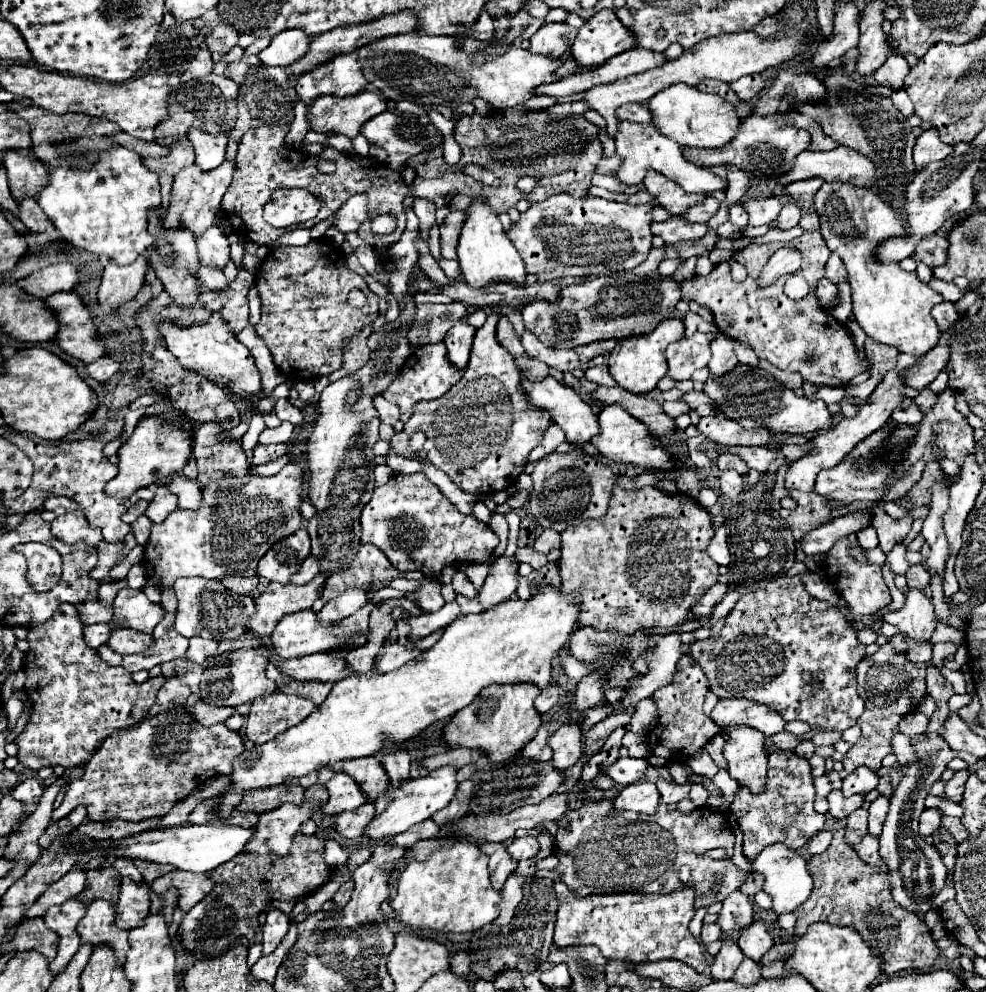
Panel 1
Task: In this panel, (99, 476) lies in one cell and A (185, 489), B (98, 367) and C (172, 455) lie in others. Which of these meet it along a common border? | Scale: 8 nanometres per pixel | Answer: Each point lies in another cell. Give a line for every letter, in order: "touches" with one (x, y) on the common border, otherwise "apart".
A: apart
B: apart
C: touches (108, 482)

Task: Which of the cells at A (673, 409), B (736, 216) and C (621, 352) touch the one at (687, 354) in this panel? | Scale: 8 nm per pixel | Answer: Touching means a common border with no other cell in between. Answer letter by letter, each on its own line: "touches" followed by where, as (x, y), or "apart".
A: apart
B: apart
C: touches (665, 351)

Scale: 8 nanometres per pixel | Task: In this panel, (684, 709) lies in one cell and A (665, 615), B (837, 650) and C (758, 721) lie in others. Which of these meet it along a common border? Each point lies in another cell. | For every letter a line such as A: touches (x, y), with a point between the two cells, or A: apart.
A: apart
B: touches (701, 669)
C: touches (715, 722)

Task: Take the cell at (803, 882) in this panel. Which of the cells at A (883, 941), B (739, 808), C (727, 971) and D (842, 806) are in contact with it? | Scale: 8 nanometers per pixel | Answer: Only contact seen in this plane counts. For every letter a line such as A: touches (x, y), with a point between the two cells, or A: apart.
A: touches (812, 886)
B: touches (772, 844)
C: apart
D: apart

